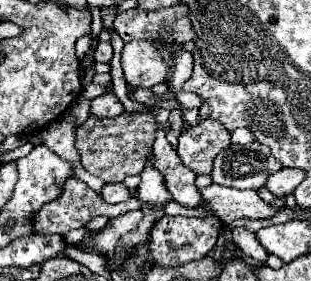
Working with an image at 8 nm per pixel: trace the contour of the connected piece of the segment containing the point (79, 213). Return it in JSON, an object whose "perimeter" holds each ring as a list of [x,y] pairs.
{"perimeter":[[[69,178],[63,186],[63,194],[49,202],[47,206],[43,206],[37,214],[35,214],[35,222],[33,228],[35,232],[40,235],[44,234],[65,234],[73,228],[83,228],[89,220],[93,220],[95,216],[107,216],[107,218],[117,218],[119,214],[125,214],[133,210],[140,210],[143,208],[142,202],[137,198],[131,198],[127,202],[121,204],[107,204],[99,198],[99,194],[95,194],[95,190],[91,190],[85,182],[81,182],[79,178]]]}

